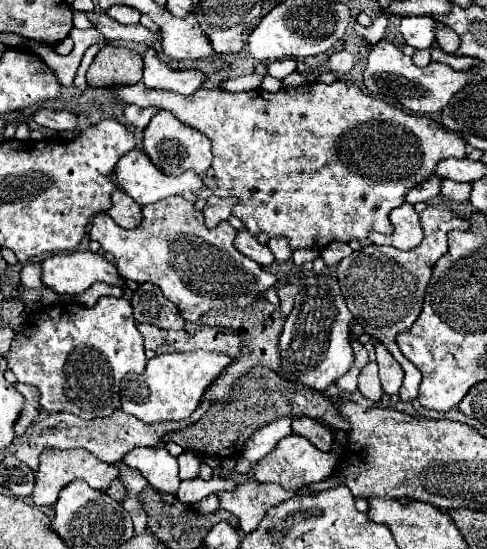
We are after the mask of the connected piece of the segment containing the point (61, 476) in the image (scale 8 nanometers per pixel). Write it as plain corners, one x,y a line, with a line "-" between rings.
45,449
39,459
41,459
41,463
39,463
39,471
35,473
35,489
33,489
33,495
31,495
31,503
37,505
37,507
41,507
41,505
43,507
55,505
59,491
67,483
71,483
75,479
87,481
97,491
107,491
107,487
111,485
111,481
119,477
119,467
117,465
103,463
95,455
91,455
89,451
83,451
83,449
69,449
69,451

